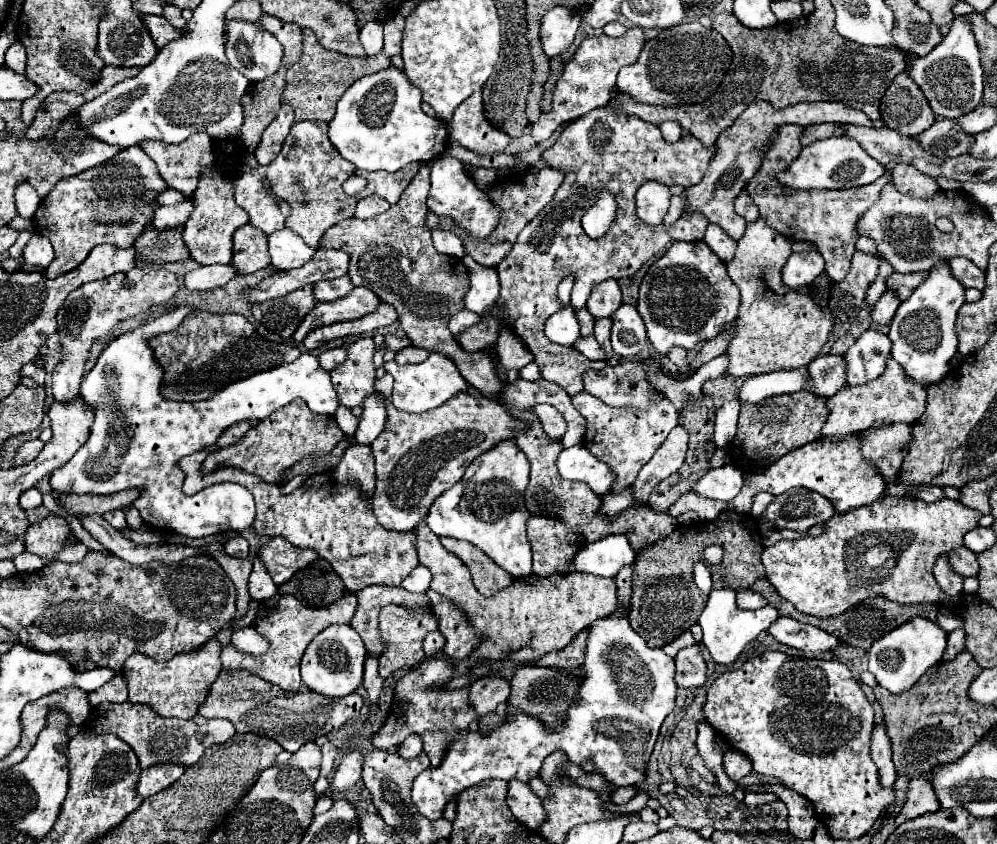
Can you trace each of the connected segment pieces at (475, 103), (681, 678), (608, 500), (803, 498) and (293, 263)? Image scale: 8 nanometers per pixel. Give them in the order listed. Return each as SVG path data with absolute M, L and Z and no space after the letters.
M481 91L473 93L469 99L465 99L453 113L451 119L451 139L459 141L463 147L475 151L475 153L501 153L507 143L509 135L501 129L495 129L485 113L483 113L483 97Z
M695 643L691 647L685 647L677 657L677 685L687 687L701 687L707 681L707 663L701 655L701 647Z
M633 487L623 489L621 493L607 493L607 497L603 497L603 511L611 515L611 513L621 513L623 509L635 505L635 497L631 491Z
M791 489L777 495L763 513L763 519L775 523L779 529L805 533L809 527L829 521L835 515L831 503L809 489Z
M281 229L269 235L271 263L281 271L305 265L311 259L311 253L315 253L315 249L303 245L303 239L297 233L291 233L289 229Z

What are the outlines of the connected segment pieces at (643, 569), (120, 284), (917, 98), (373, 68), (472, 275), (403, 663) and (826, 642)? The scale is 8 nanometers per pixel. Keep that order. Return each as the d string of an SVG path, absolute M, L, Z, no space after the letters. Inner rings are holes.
M729 511L715 521L703 521L695 527L677 527L675 533L671 533L667 541L659 541L655 549L643 549L633 565L629 621L631 627L647 641L647 645L665 647L697 623L709 595L699 591L693 583L693 565L699 561L699 557L703 557L703 551L709 545L723 547L723 561L719 565L711 565L713 589L751 589L757 579L765 577L761 563L763 535L759 533L759 525L751 519L751 515L745 519L743 515Z
M135 267L127 273L117 273L115 277L107 277L103 281L91 281L89 285L81 285L67 297L67 305L59 309L57 321L59 321L59 335L61 335L61 347L63 357L59 365L53 371L53 397L59 403L69 403L79 397L79 385L83 379L83 363L89 355L91 345L109 333L109 329L127 319L135 317L137 313L149 311L153 305L169 301L179 291L177 277L163 269L163 267Z
M907 71L893 79L891 87L881 97L879 113L885 127L909 137L917 137L935 123L935 115L931 113L927 99L911 81Z
M303 29L303 55L299 61L287 67L287 87L283 91L281 103L291 105L295 111L295 121L303 119L317 119L317 121L331 121L335 115L337 99L361 77L369 73L377 73L381 69L391 67L391 61L379 53L373 57L349 57L337 51L323 49L311 29Z
M465 255L463 265L469 271L469 291L465 295L464 303L468 310L475 313L484 312L487 306L493 305L499 297L499 281L495 269L479 267L469 255Z
M385 605L381 607L379 613L379 633L381 639L385 641L383 655L379 658L378 672L383 679L388 678L397 669L405 667L415 667L425 661L425 651L423 651L423 639L429 631L437 629L437 617L431 609L427 611L411 611L403 605ZM391 653L393 653L393 665L391 665Z
M779 617L769 627L769 633L779 643L801 649L801 651L809 651L809 653L833 651L833 649L843 645L835 635L829 635L823 629L813 627L813 625L803 625L795 619L789 619L789 617Z

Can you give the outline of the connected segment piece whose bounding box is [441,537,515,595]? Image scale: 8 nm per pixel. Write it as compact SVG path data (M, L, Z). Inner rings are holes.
M443 537L441 543L449 553L457 555L467 565L473 583L481 595L495 595L497 591L509 587L515 581L511 573L495 565L493 559L487 557L481 549L475 549L475 545L459 539L447 539L447 537Z

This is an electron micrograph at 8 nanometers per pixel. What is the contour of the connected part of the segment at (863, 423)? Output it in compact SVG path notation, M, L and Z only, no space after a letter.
M889 359L885 373L875 381L855 387L845 385L841 391L837 391L829 399L829 411L829 419L823 425L823 437L859 433L869 429L875 421L915 423L925 411L925 389L919 389L919 385L911 385L911 381L903 377L903 369L899 369L899 365L895 365L895 361Z

